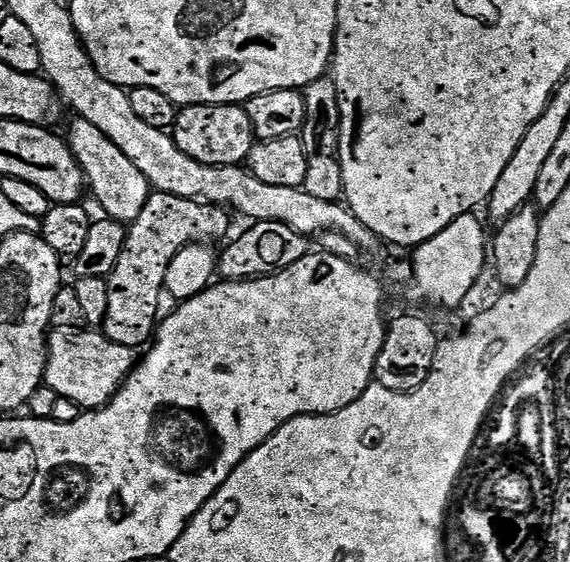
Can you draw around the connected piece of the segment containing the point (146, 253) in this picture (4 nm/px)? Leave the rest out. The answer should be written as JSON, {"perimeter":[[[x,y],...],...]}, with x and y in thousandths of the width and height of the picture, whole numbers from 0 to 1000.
{"perimeter":[[[265,343],[246,384],[226,397],[211,463],[204,463],[204,477],[196,477],[193,493],[186,496],[189,562],[177,577],[186,601],[204,612],[254,617],[272,600],[281,573],[274,544],[281,516],[291,505],[295,470],[302,470],[302,463],[309,463],[326,438],[365,434],[393,422],[404,409],[402,386],[405,383],[388,367],[372,367],[339,352]]]}

